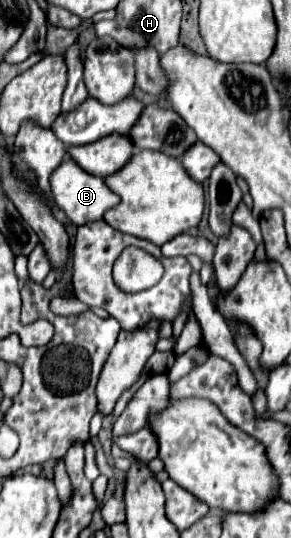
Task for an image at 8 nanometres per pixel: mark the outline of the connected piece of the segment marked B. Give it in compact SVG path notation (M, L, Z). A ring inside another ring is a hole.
M66 158L66 162L62 162L58 170L54 170L54 174L50 176L50 184L52 184L52 194L56 198L56 204L66 212L70 222L74 222L76 226L92 222L92 220L102 220L106 210L114 208L120 202L118 196L106 186L104 178L90 176L70 158Z

